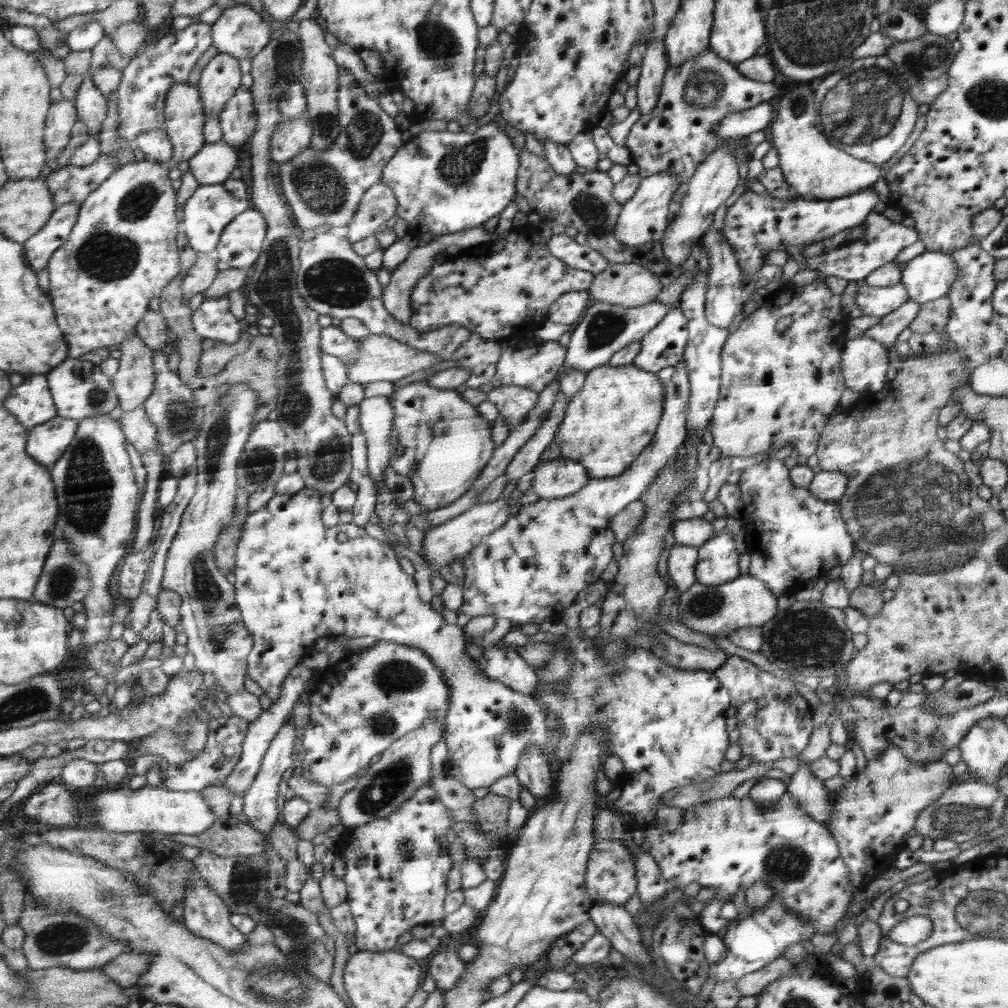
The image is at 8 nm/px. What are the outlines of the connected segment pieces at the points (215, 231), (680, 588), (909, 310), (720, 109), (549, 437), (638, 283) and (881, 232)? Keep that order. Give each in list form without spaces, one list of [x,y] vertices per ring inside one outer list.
[[[225,183],[202,185],[188,202],[181,221],[181,231],[187,234],[191,251],[198,254],[216,251],[225,230],[251,207],[246,199],[237,198],[233,192],[230,192]]]
[[[675,544],[668,552],[668,578],[670,586],[674,586],[672,594],[681,595],[696,582],[696,568],[699,550],[694,546]]]
[[[914,299],[905,302],[901,308],[893,310],[886,317],[882,317],[878,324],[864,331],[864,336],[876,339],[886,348],[894,349],[898,344],[898,336],[902,330],[906,330],[908,325],[916,318],[921,304]]]
[[[709,46],[700,57],[666,69],[656,108],[647,115],[641,115],[624,139],[631,162],[638,166],[642,179],[672,170],[678,174],[680,183],[688,182],[696,176],[702,162],[729,140],[714,134],[713,127],[722,118],[753,109],[763,102],[774,102],[776,94],[776,84],[746,77],[734,62],[719,58]]]
[[[560,391],[555,395],[553,408],[545,420],[546,424],[540,425],[537,432],[520,448],[510,464],[508,464],[504,472],[504,476],[508,481],[511,479],[518,480],[524,474],[535,470],[540,463],[540,456],[542,456],[546,447],[553,442],[566,408],[566,396]]]
[[[640,262],[611,263],[595,274],[587,292],[594,301],[637,307],[654,301],[663,286]]]
[[[876,212],[869,214],[869,217],[862,222],[862,227],[864,227],[862,238],[856,240],[855,243],[844,242],[824,255],[807,256],[805,261],[807,268],[816,270],[816,272],[820,270],[826,276],[837,276],[847,281],[862,282],[873,270],[892,262],[906,246],[920,240],[920,235],[918,235],[918,231],[914,227],[896,223]]]

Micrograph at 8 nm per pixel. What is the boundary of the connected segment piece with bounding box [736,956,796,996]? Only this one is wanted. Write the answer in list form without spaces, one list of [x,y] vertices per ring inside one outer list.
[[[782,956],[760,970],[750,972],[750,974],[746,974],[742,978],[737,978],[736,988],[738,988],[738,992],[742,996],[757,995],[764,987],[774,983],[780,975],[788,973],[795,966],[796,964],[792,960]]]

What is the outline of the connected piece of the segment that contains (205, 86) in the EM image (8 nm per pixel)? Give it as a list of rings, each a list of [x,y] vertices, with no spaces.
[[[218,53],[203,70],[199,88],[205,99],[206,114],[222,114],[237,92],[244,88],[241,59],[227,53]]]

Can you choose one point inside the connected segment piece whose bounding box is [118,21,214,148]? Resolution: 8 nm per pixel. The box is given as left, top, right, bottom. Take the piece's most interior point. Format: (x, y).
(144, 93)

